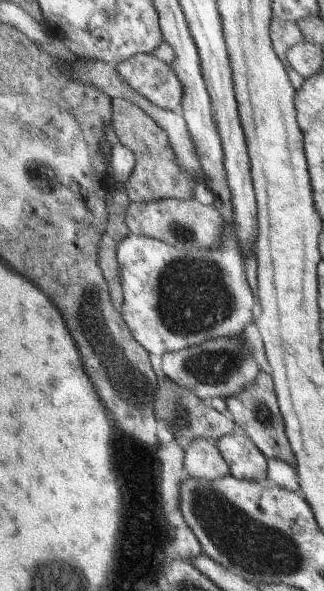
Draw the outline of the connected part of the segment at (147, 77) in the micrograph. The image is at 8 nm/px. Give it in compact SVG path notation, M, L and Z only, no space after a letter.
M141 54L117 66L119 74L148 101L171 111L182 111L185 86L172 64L152 54Z

